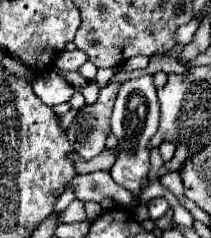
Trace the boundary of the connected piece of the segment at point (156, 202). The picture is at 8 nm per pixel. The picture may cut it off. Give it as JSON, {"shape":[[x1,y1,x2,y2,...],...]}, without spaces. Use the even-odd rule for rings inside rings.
{"shape":[[154,198,154,200,148,202,148,210,150,210,150,218,152,220,158,220,160,216,164,216,168,208,170,206,168,206,168,202,164,198]]}

